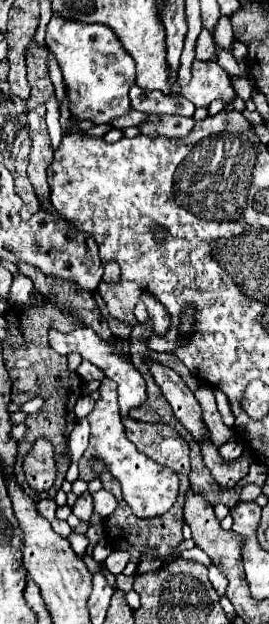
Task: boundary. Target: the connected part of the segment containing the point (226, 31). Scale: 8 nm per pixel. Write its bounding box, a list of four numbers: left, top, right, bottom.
[215,16,233,48]

